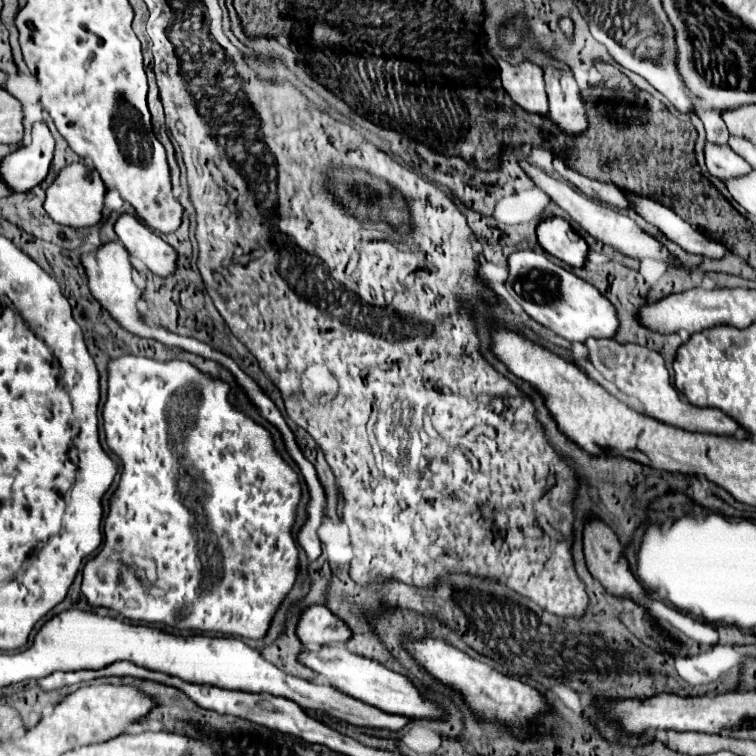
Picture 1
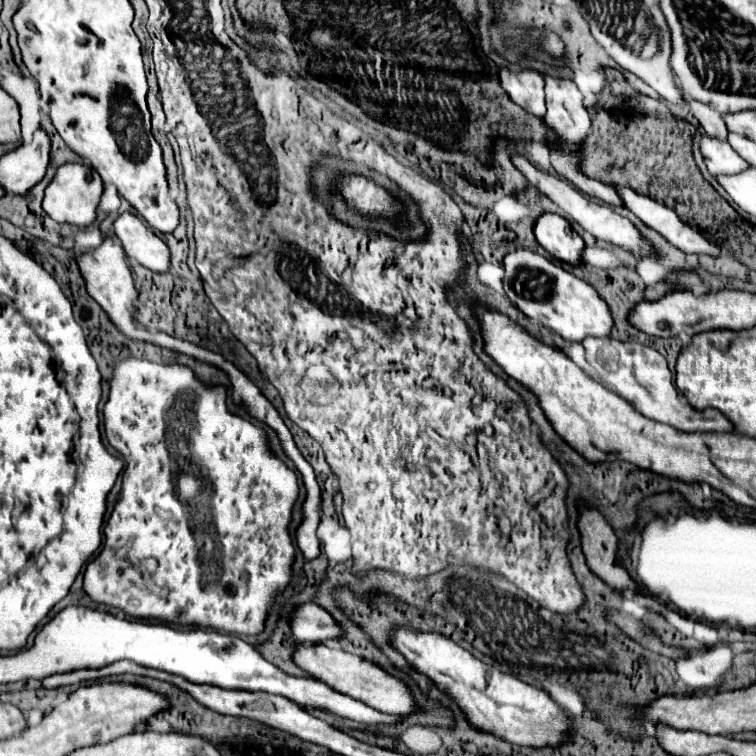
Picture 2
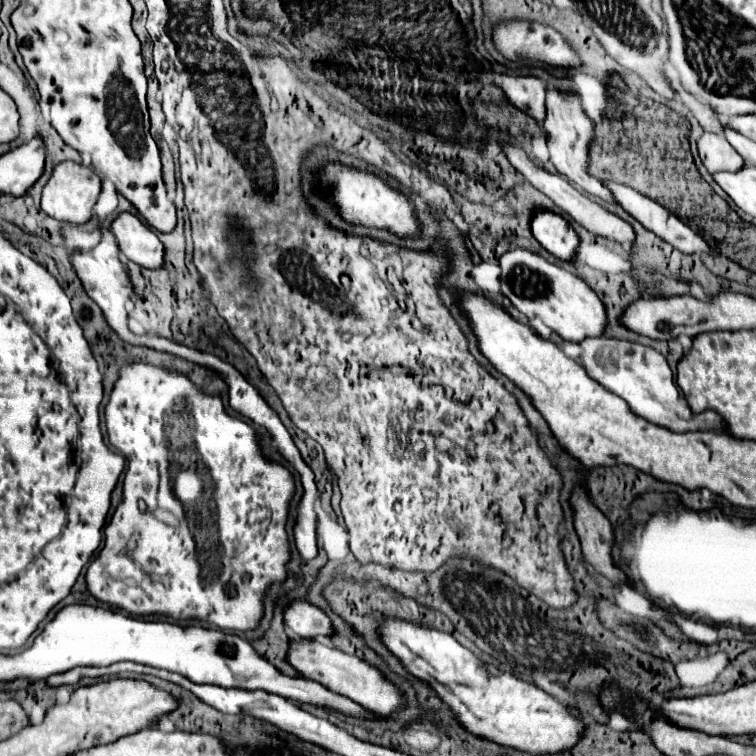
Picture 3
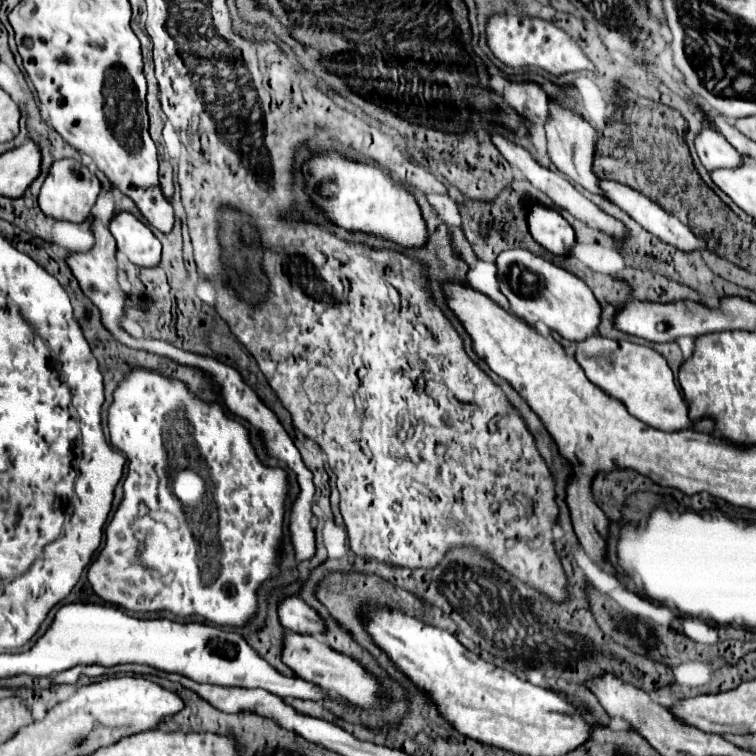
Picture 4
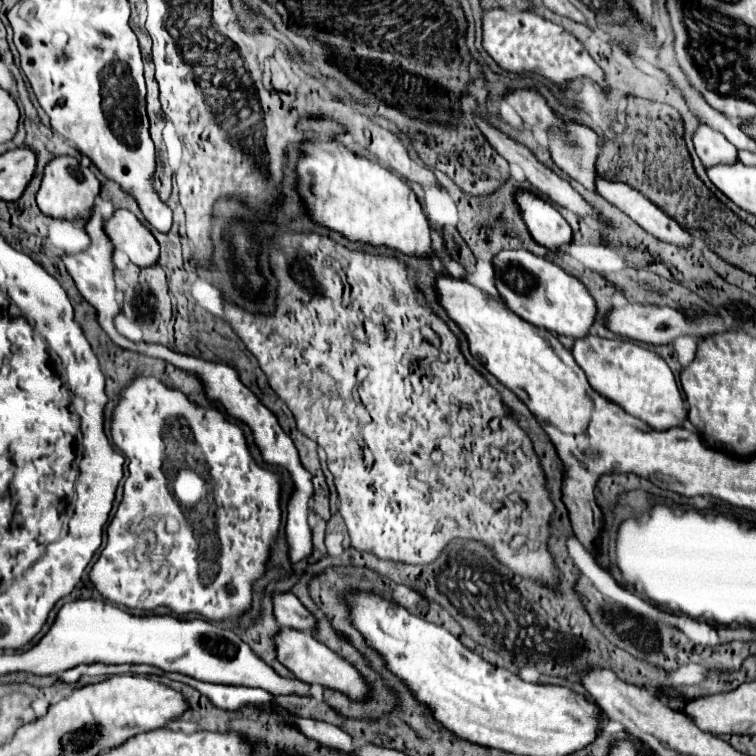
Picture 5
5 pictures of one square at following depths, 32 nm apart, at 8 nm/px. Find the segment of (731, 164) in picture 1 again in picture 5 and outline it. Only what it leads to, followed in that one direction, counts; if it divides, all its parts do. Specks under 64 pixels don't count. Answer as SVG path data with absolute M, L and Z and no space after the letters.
M700 124L692 134L692 144L704 166L708 164L730 164L738 160L734 144L730 144L720 132Z

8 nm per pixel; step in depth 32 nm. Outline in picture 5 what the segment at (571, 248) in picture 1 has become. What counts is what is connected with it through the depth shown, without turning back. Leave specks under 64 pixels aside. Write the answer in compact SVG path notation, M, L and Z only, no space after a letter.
M516 190L514 204L520 210L528 232L542 246L554 250L560 244L568 244L572 240L572 230L568 222L550 202L542 200L532 192Z

